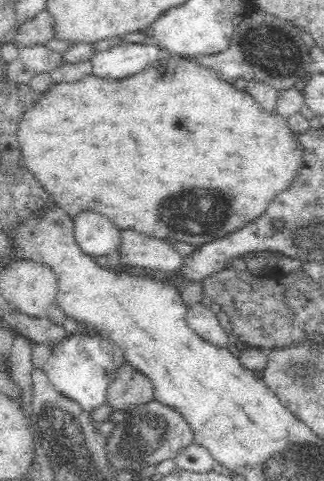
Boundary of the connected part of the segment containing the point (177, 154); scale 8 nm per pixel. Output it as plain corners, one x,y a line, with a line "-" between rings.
162,55
159,61
151,63
148,68
144,71
138,72
136,76
130,76
130,78
124,78
124,80
102,80
102,78
96,77
93,73
88,74
86,77
83,77
78,81
65,81
62,83
53,83
50,85
50,88
46,92
42,92
40,99
28,109
25,110
24,115
18,121
18,144
20,144
20,154
24,156
21,158
24,162
24,166
27,170
32,172
32,176
36,178
38,184
44,188
44,191
50,195
50,201
62,208
63,211
66,211
66,214
70,218
75,219
76,216
80,215
81,212
90,211
101,214
102,216
107,216
108,220
115,224
121,230
134,231
140,234
145,234
154,238
161,238
162,240
172,242
187,242
188,244
195,245
199,247
201,244
212,242
218,240
227,234
230,234
230,231
238,230
242,228
244,223
250,222
250,220
256,220
256,217
264,214
264,210
268,208
270,200
280,194
286,186
288,186
288,180
293,180
298,173
298,164
300,164
300,158
302,158
302,148
298,146
298,141
296,137
292,135
293,130
290,128
287,120
282,116
276,114
267,114
262,111
262,108
252,99
252,96
248,94
245,90
236,89
233,85
224,80
221,80
216,73
207,67
198,65
194,61
188,59
178,59
176,56

